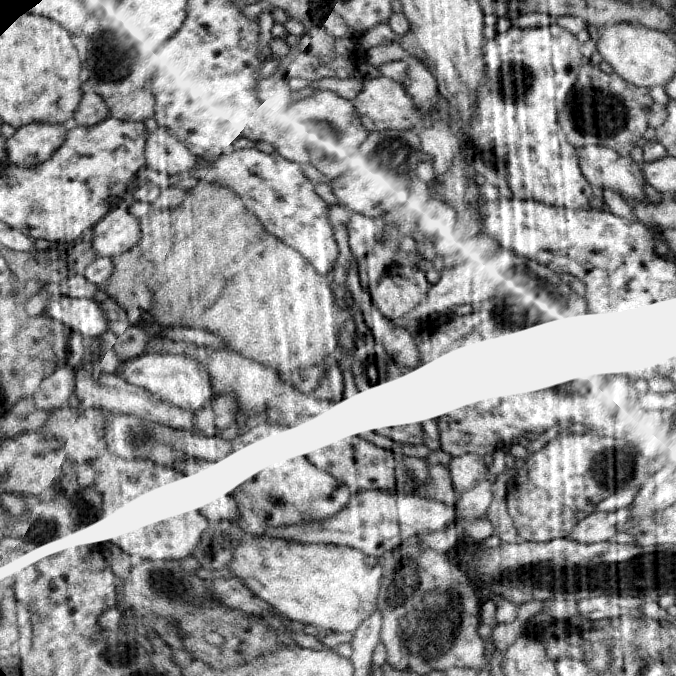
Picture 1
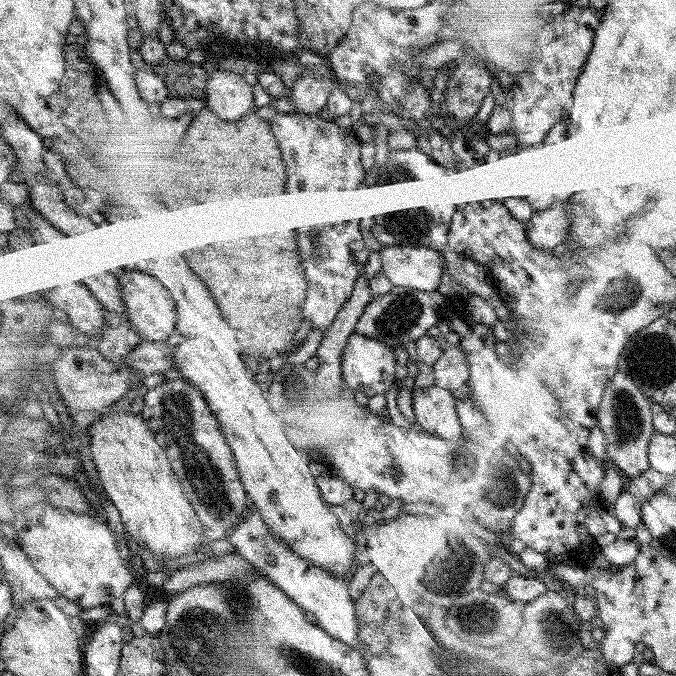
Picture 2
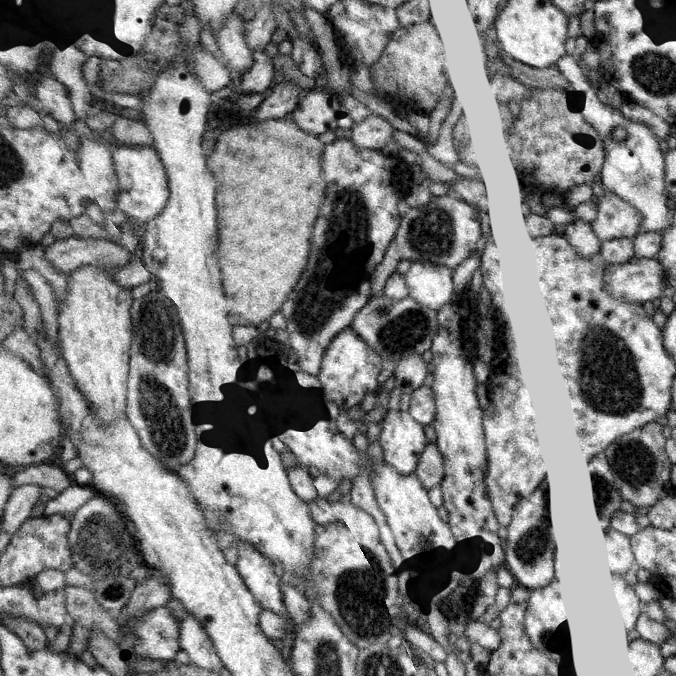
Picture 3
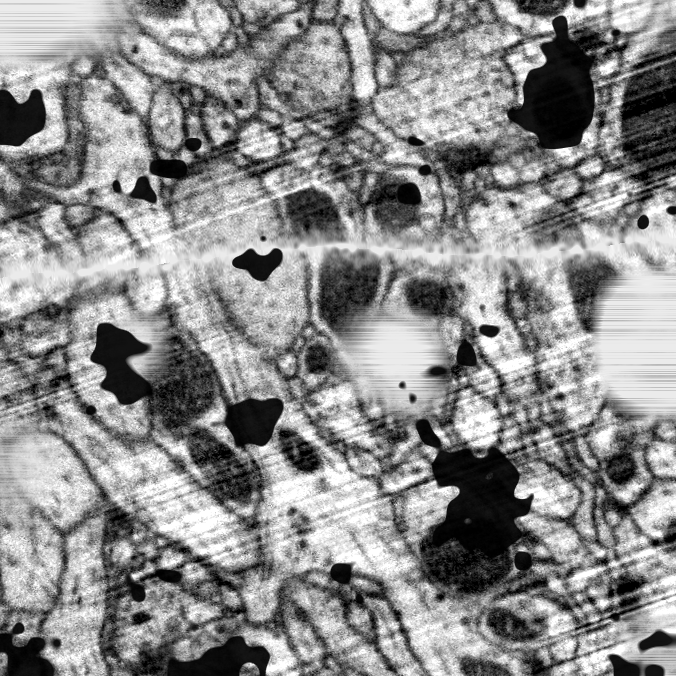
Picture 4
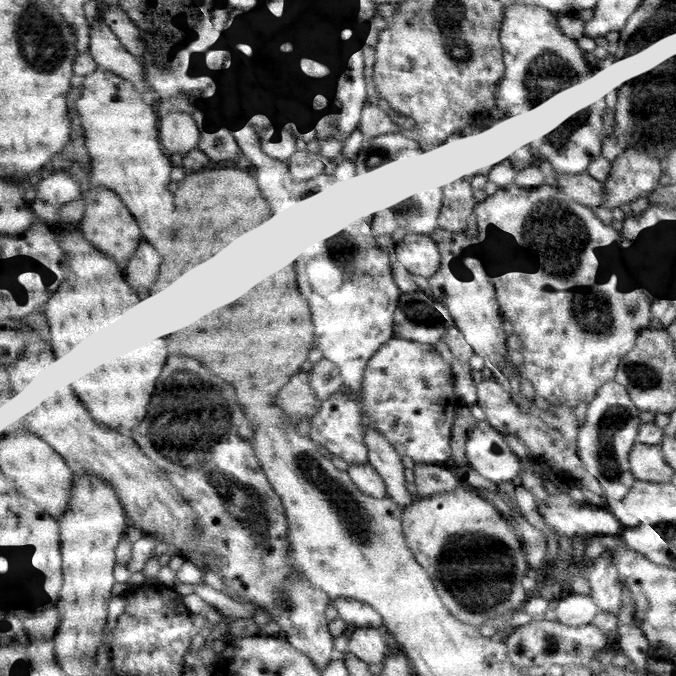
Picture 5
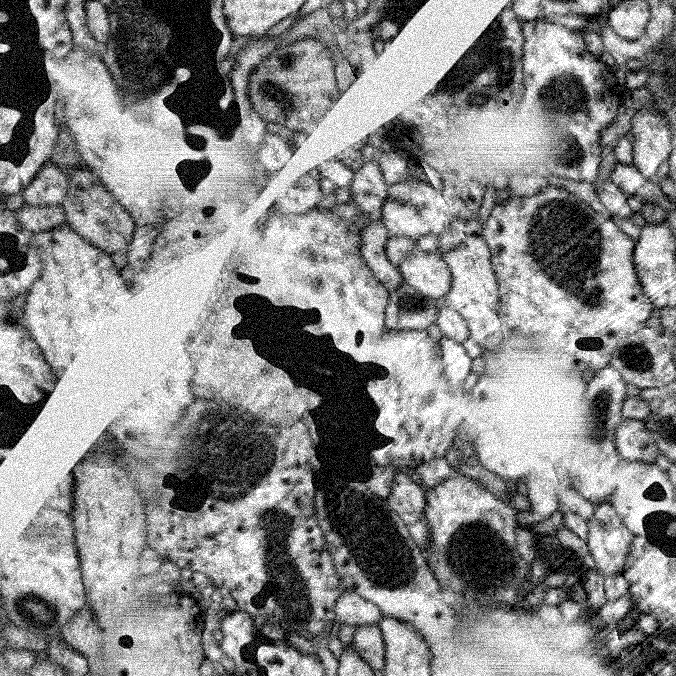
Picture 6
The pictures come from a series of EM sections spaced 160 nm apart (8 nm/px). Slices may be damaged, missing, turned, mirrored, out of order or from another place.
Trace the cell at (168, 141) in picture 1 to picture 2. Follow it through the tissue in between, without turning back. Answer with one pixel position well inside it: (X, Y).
(312, 93)

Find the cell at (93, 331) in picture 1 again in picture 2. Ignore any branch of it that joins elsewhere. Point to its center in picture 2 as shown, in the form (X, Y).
(99, 4)

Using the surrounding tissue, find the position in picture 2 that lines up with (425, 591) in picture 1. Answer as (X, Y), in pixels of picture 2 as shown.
(231, 612)

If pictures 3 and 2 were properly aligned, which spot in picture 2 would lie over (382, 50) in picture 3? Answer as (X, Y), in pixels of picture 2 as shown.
(280, 21)

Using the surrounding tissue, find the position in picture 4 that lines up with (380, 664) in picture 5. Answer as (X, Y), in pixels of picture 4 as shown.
(370, 636)

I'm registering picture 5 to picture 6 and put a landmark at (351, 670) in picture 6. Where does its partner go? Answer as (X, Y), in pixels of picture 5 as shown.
(344, 667)

